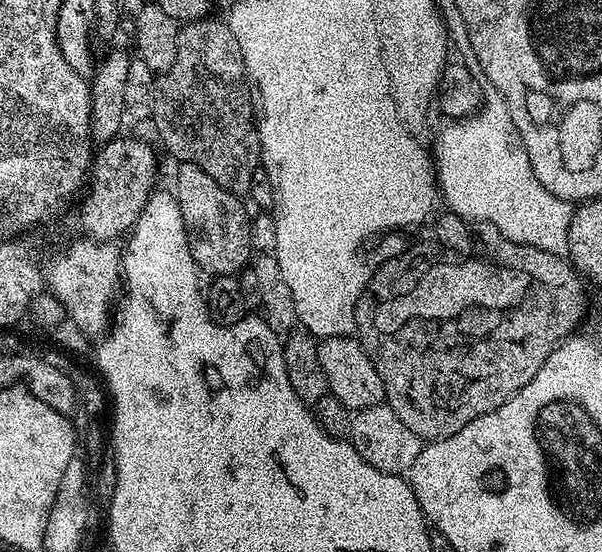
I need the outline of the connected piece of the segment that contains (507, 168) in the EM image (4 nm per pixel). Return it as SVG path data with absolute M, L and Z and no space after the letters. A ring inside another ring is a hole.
M490 94L490 101L481 103L471 118L461 117L450 126L444 127L436 139L436 149L440 152L442 177L437 180L441 197L445 198L450 211L462 220L475 218L478 222L487 222L498 229L497 233L517 246L531 246L549 254L559 256L567 253L568 228L572 206L569 202L552 196L536 180L530 167L528 152L508 116L508 108L499 94Z

